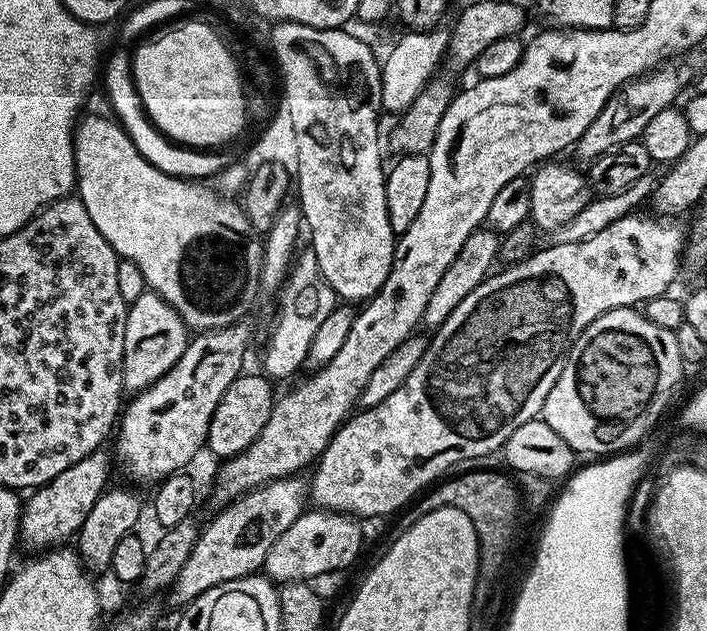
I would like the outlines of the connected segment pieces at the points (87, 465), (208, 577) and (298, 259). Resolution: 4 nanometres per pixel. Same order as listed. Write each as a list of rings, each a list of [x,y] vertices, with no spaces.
[[[104,450],[91,452],[89,456],[82,458],[82,462],[70,466],[70,470],[62,470],[58,478],[35,489],[29,495],[32,497],[23,501],[19,534],[23,547],[25,544],[28,548],[40,548],[36,550],[51,550],[68,542],[68,539],[71,541],[77,535],[87,514],[106,491],[108,460],[110,464],[109,453],[107,456]]]
[[[295,475],[271,480],[269,484],[263,484],[253,492],[225,503],[221,507],[224,509],[208,525],[205,523],[201,527],[200,537],[196,539],[186,566],[182,566],[182,574],[178,574],[170,589],[173,602],[180,604],[179,606],[187,606],[203,592],[222,582],[259,573],[263,569],[266,554],[269,554],[278,536],[306,511],[304,500],[306,504],[310,488],[300,479],[299,475]]]
[[[308,246],[295,257],[287,279],[282,285],[280,296],[280,317],[268,336],[268,345],[264,348],[263,375],[279,382],[292,376],[301,367],[305,367],[310,350],[310,342],[314,342],[314,334],[322,327],[322,322],[330,318],[332,311],[338,306],[335,290],[323,277],[318,266],[318,258],[314,250]]]

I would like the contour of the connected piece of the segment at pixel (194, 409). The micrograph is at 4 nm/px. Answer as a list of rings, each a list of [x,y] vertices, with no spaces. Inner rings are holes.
[[[241,322],[238,324],[231,324],[225,328],[215,328],[212,332],[201,332],[191,337],[188,349],[182,354],[182,358],[178,360],[171,370],[169,370],[165,376],[158,378],[158,382],[154,382],[149,388],[144,388],[141,392],[135,393],[131,397],[132,400],[127,401],[126,407],[123,409],[122,415],[118,420],[118,431],[115,433],[114,441],[116,440],[116,456],[114,452],[114,460],[120,463],[120,468],[129,476],[132,480],[137,480],[140,484],[152,484],[155,485],[161,480],[165,480],[167,476],[177,475],[196,455],[199,454],[200,448],[205,447],[208,439],[208,427],[210,426],[210,418],[214,418],[214,410],[218,410],[218,402],[222,402],[222,394],[226,394],[228,387],[239,378],[245,371],[244,368],[244,355],[248,352],[248,343],[252,340],[252,332],[247,328],[247,323]]]

